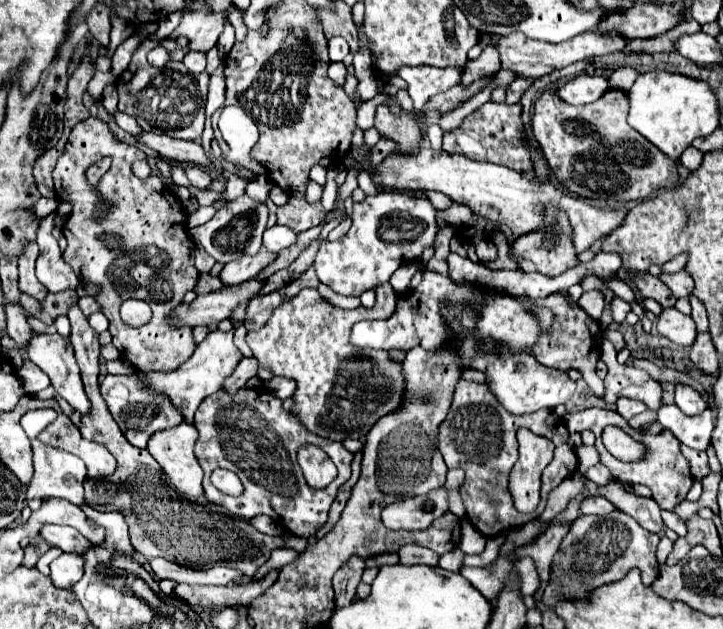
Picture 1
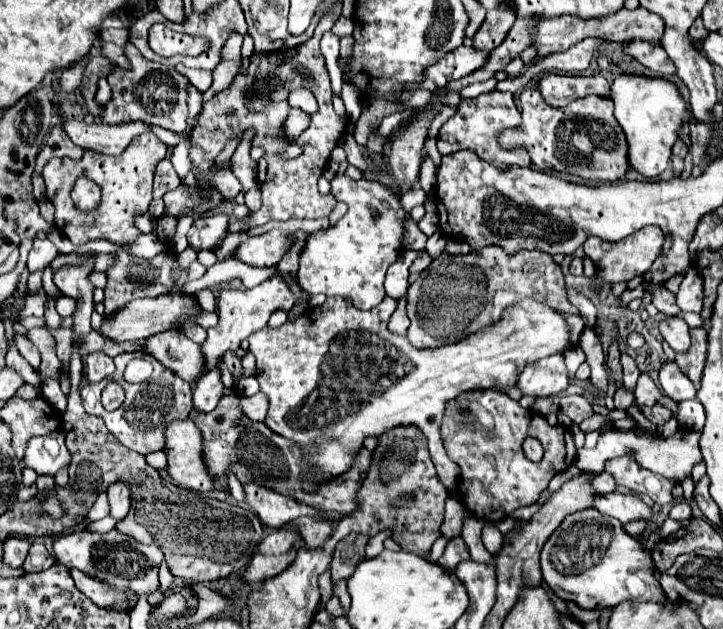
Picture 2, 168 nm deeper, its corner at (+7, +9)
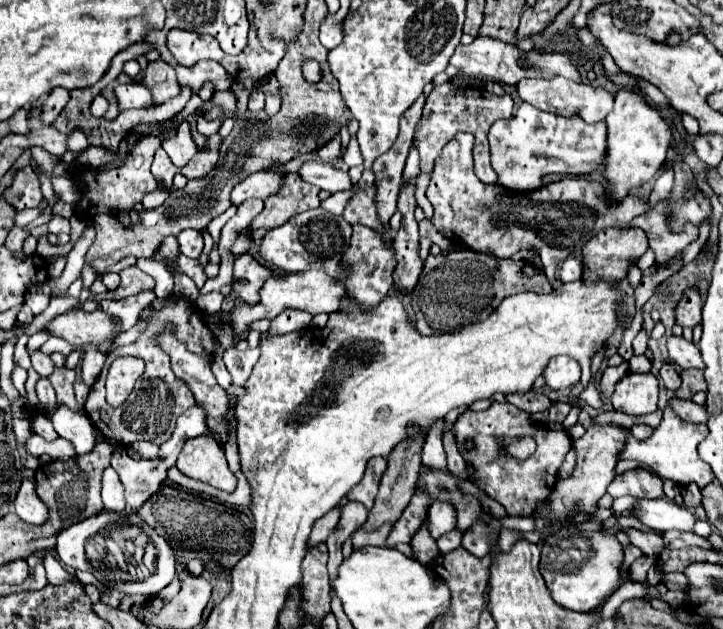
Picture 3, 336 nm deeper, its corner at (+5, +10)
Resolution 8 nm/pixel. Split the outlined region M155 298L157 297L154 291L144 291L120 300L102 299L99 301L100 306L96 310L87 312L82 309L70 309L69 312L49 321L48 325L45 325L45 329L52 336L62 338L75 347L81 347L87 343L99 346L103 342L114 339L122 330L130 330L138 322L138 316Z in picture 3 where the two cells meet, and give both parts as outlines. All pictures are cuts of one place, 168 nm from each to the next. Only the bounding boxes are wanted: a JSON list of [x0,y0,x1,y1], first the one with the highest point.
[[99,291,157,331],[45,307,122,347]]

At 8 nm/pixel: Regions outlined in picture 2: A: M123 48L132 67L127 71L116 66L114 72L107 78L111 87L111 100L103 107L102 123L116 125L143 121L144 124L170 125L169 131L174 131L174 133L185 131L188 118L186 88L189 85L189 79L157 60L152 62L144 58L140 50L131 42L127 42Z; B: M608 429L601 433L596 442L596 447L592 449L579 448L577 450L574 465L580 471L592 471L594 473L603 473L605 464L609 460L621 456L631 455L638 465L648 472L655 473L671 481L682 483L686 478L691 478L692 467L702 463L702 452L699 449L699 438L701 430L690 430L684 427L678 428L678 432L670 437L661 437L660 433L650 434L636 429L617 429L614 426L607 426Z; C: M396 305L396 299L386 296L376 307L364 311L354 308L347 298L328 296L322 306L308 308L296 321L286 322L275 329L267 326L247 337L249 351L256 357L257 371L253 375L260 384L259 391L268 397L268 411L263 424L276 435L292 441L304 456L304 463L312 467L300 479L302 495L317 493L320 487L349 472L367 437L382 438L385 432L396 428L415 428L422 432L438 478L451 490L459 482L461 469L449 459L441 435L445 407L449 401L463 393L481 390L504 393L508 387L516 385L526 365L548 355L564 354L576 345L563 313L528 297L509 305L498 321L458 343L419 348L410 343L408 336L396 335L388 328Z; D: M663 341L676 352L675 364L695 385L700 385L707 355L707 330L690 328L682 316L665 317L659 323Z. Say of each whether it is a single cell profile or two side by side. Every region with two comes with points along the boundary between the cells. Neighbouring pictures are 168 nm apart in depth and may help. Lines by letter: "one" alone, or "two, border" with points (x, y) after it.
A: one
B: one
C: one
D: two, border (691, 328), (688, 331), (690, 338), (689, 348), (685, 352), (678, 352), (676, 354)

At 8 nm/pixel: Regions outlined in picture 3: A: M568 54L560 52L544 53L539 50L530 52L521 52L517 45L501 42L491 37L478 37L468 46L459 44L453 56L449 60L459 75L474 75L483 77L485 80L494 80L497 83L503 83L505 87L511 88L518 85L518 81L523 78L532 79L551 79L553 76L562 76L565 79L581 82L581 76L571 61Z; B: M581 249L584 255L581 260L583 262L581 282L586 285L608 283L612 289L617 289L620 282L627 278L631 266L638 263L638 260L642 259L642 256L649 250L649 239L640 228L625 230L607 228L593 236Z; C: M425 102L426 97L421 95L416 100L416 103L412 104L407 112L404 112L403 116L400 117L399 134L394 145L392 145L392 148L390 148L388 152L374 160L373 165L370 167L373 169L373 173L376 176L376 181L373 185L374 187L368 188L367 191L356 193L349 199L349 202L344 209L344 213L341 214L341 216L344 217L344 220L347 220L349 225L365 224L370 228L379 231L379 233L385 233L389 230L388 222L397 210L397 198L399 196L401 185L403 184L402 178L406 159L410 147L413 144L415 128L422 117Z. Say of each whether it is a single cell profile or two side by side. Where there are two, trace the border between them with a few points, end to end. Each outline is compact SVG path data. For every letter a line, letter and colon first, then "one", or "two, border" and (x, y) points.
A: one
B: one
C: two, border (374, 186), (376, 214), (387, 226)

